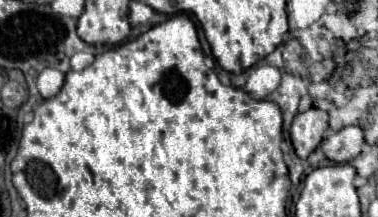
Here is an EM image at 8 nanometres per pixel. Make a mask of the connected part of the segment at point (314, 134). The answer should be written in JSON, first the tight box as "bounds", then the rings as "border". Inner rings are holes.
{"bounds":[291,108,329,158],"border":[[[309,108],[299,112],[291,124],[291,142],[299,158],[307,158],[323,140],[325,130],[329,128],[329,116],[325,110]]]}

